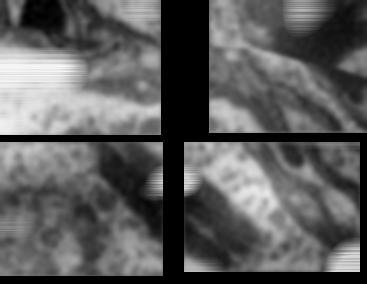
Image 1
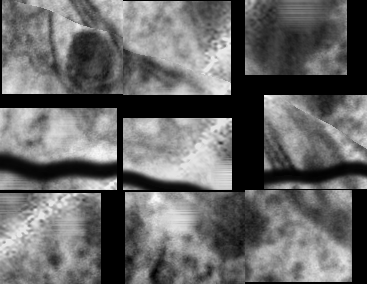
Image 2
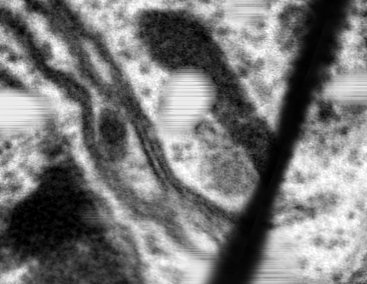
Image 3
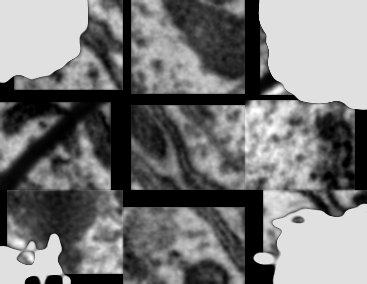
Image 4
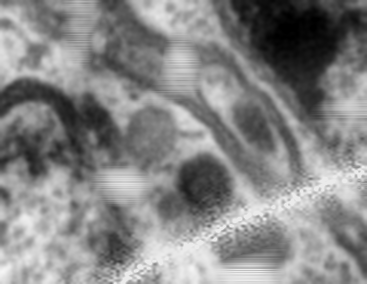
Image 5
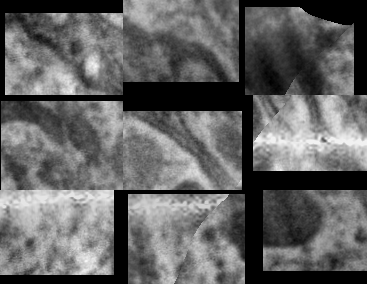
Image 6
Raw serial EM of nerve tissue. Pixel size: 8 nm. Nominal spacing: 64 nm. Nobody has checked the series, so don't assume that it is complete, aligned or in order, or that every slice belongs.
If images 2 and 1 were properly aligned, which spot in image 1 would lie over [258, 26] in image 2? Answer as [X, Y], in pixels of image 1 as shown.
[292, 38]

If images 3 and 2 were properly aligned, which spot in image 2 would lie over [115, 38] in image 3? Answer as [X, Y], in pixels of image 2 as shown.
[291, 212]

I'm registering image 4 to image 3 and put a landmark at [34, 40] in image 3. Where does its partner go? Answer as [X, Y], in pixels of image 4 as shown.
[118, 13]

